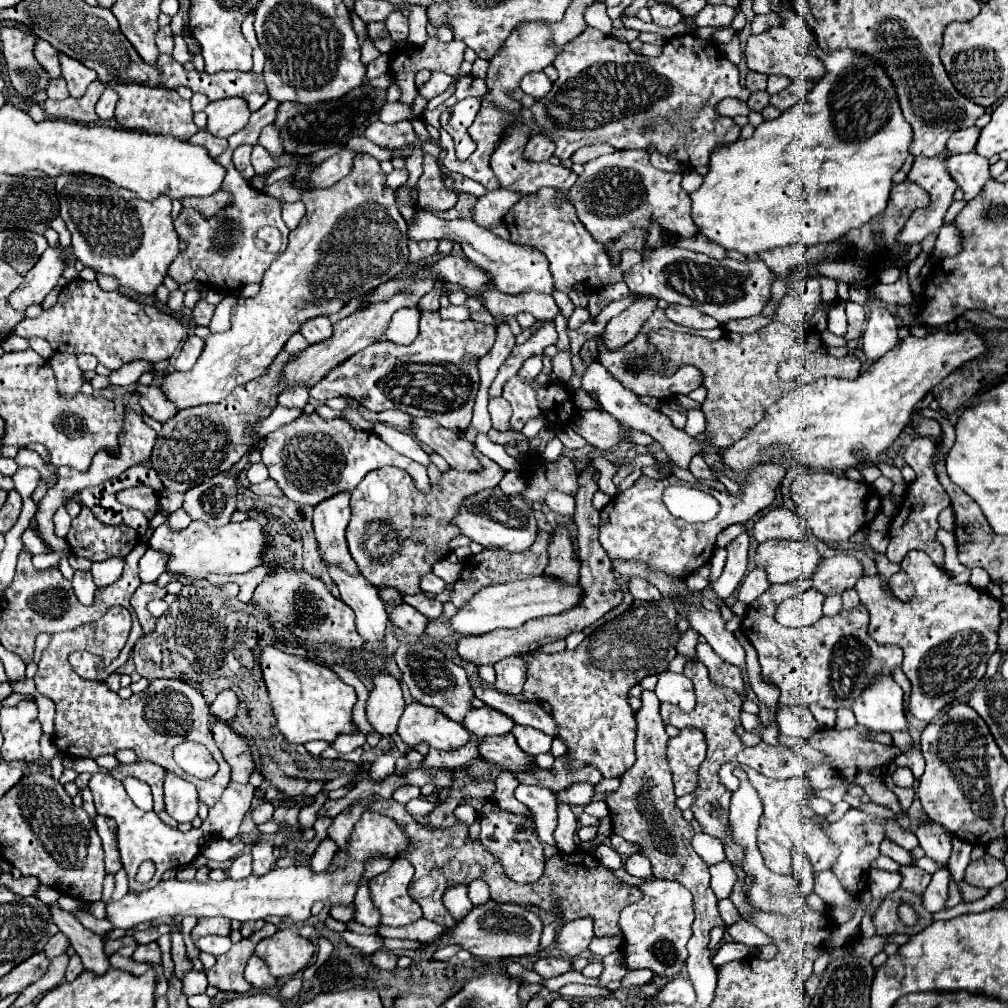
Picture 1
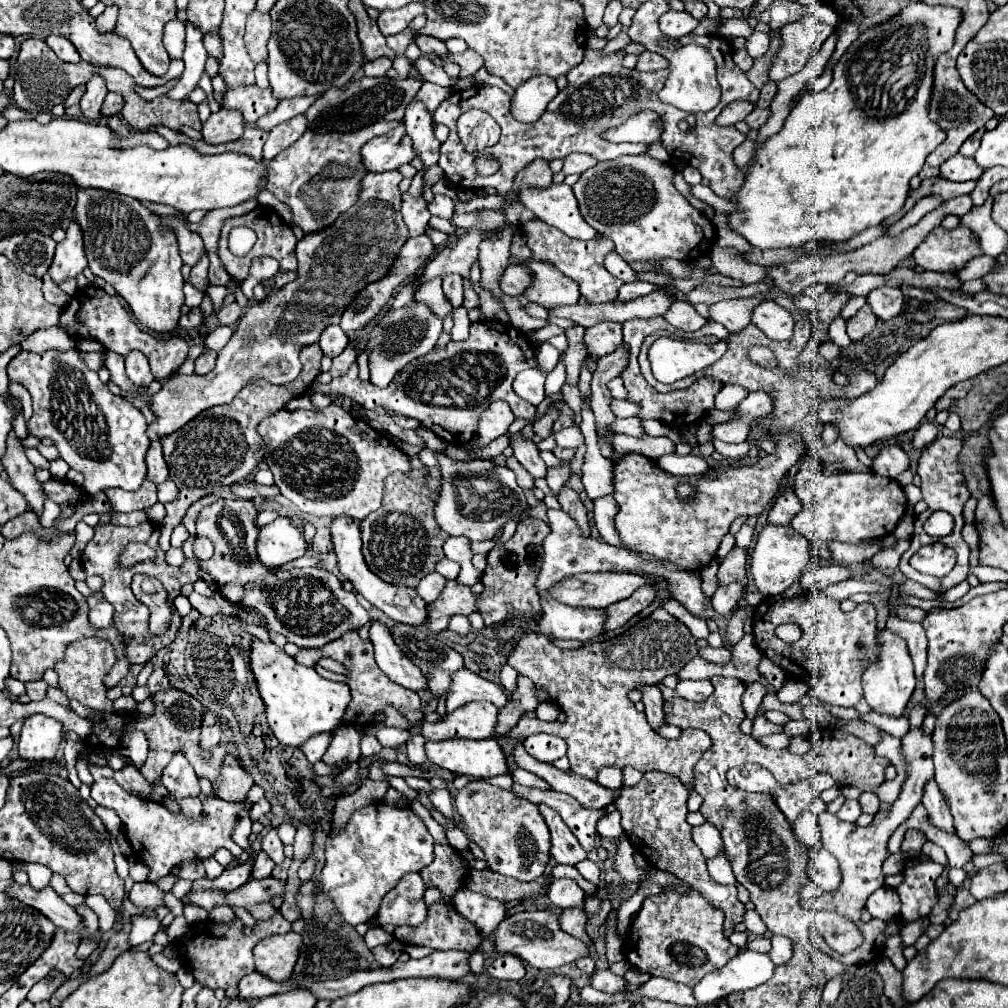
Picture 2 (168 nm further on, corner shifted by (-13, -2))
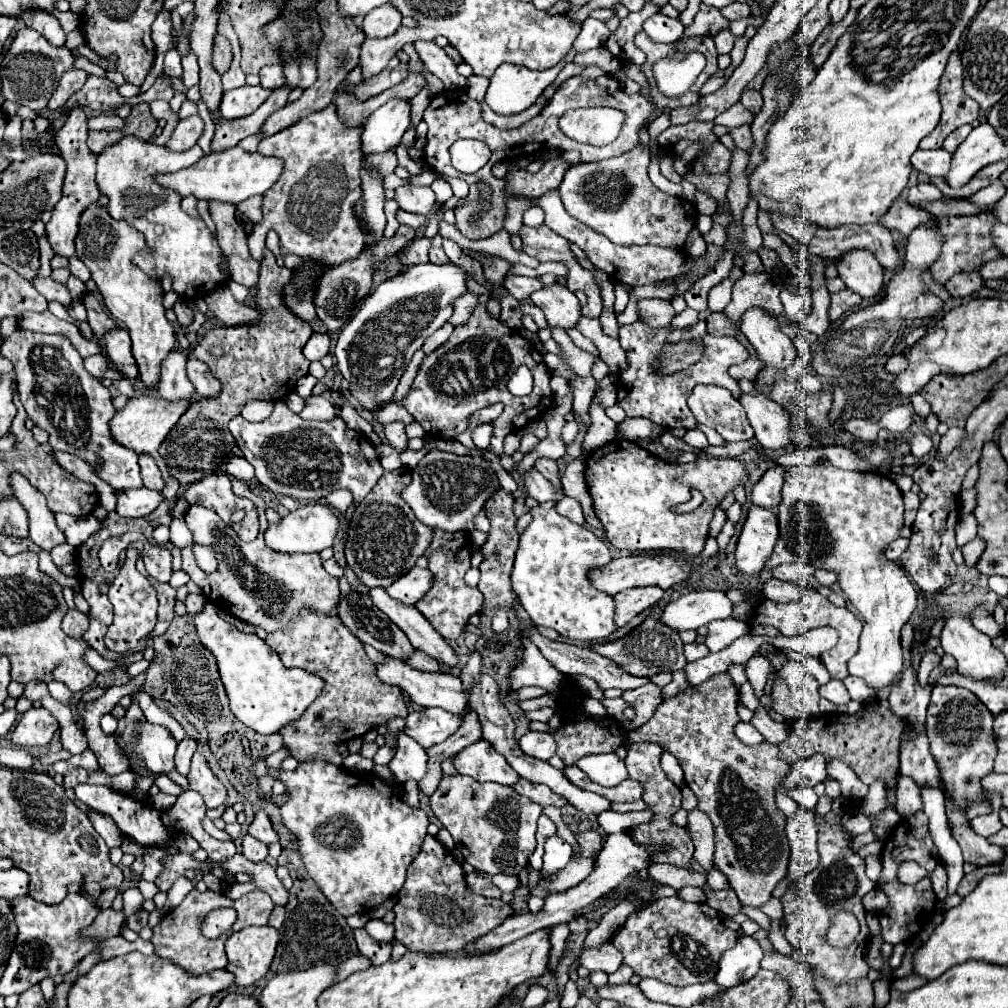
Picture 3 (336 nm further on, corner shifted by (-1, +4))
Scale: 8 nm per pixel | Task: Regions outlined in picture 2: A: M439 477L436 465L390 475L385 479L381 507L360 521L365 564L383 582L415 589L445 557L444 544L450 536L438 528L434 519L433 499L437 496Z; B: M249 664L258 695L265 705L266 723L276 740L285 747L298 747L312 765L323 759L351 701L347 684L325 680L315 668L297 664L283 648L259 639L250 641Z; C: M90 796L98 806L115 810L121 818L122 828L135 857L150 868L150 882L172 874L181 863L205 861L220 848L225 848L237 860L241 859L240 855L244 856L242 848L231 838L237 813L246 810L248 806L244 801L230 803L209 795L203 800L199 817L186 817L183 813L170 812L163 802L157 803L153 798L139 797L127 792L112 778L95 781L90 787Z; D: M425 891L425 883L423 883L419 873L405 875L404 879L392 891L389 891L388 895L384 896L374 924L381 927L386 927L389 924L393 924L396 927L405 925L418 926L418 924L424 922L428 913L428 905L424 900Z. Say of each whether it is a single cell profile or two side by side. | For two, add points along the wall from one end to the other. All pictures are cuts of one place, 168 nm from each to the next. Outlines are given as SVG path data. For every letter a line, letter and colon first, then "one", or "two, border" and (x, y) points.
A: one
B: two, border (333, 732), (323, 731), (315, 733), (299, 748)
C: one
D: one

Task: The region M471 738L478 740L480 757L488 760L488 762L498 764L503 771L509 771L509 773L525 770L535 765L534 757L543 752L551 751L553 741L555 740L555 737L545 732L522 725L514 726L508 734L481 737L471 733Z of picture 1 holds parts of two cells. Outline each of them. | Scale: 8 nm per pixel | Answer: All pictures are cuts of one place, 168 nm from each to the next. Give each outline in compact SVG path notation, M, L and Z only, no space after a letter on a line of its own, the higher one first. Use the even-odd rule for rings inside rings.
M517 725L511 730L519 748L529 754L529 756L538 756L543 752L551 751L551 747L555 737L552 737L545 732L533 729L528 726Z
M511 731L508 734L484 737L471 733L471 738L478 740L479 756L488 762L498 764L503 771L513 773L535 765L534 757L525 754L519 748Z

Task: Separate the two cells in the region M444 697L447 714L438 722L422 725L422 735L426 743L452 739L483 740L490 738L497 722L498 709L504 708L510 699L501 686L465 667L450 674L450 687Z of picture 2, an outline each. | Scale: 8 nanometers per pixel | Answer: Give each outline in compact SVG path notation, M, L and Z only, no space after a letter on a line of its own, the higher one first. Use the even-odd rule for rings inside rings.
M465 667L450 674L450 687L444 697L447 713L473 701L492 702L494 707L500 709L504 708L510 699L501 686Z
M473 701L448 712L434 723L422 725L425 742L452 739L483 740L490 738L496 725L498 708L492 702Z

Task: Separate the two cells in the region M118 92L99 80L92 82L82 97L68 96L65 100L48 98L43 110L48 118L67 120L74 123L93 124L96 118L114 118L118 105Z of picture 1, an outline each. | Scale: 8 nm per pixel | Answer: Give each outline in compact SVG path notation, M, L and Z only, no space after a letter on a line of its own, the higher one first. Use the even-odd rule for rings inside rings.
M99 80L92 82L82 97L68 96L65 100L48 98L43 110L48 118L67 120L74 123L93 124L96 119L95 106L106 84Z
M106 86L104 93L102 93L95 106L96 118L100 118L101 120L114 118L118 100L119 96L116 89Z

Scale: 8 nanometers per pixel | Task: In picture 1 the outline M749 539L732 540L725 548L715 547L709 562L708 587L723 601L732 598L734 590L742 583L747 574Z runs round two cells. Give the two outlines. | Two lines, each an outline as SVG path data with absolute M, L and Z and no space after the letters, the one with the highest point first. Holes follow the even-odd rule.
M747 537L732 540L725 549L727 557L721 576L712 584L712 591L723 601L732 598L734 590L742 583L747 574L749 539Z
M715 547L714 553L712 553L712 558L709 562L710 573L708 576L708 587L712 587L712 584L718 580L721 576L727 557L727 550L725 548Z

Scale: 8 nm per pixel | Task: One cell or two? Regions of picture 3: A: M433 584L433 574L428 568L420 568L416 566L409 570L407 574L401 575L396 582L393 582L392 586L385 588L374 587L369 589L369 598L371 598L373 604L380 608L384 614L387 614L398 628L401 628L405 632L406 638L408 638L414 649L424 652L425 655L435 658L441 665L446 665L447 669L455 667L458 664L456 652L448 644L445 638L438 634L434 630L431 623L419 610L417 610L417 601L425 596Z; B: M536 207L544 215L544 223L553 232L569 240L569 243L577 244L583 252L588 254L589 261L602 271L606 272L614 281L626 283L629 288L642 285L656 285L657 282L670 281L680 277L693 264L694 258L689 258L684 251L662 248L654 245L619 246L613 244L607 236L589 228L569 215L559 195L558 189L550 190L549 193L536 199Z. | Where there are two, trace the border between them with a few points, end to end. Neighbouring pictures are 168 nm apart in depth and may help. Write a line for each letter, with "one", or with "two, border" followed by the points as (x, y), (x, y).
A: two, border (386, 589), (388, 594), (398, 601), (415, 605)
B: one

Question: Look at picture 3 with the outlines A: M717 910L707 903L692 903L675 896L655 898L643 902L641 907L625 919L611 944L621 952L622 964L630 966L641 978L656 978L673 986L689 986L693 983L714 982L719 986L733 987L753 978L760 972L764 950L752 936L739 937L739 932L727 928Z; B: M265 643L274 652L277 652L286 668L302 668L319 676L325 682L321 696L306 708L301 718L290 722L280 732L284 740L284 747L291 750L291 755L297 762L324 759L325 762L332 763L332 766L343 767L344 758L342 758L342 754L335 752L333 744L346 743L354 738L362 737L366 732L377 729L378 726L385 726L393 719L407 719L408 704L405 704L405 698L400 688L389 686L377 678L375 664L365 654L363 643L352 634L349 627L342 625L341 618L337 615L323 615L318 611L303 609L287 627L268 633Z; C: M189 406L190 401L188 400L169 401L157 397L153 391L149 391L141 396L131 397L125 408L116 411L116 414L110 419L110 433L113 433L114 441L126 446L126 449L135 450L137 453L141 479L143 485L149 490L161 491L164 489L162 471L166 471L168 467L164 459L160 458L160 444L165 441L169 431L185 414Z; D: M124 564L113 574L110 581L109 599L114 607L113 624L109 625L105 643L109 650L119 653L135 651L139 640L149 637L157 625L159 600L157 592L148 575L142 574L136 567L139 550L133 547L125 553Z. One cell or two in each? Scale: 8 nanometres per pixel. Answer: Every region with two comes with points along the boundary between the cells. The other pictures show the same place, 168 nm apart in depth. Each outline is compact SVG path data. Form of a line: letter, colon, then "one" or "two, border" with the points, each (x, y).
A: two, border (738, 936), (736, 942), (719, 957), (712, 980)
B: one
C: two, border (138, 455), (141, 452), (147, 453), (161, 471)
D: one

